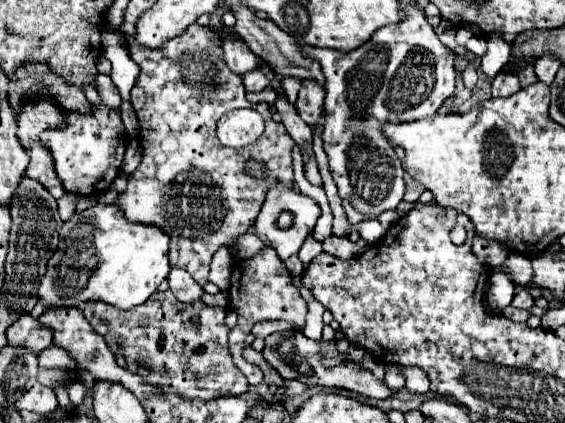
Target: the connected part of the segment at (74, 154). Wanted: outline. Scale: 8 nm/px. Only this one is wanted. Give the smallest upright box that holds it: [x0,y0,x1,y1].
[40,105,126,195]

